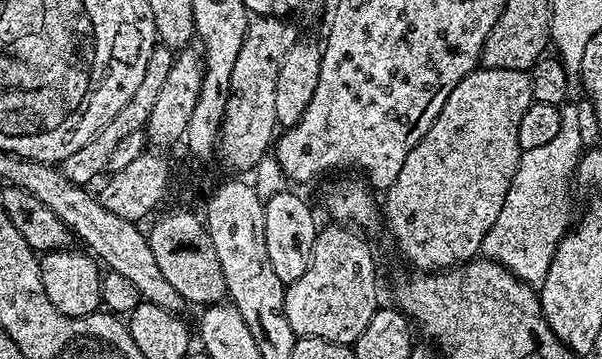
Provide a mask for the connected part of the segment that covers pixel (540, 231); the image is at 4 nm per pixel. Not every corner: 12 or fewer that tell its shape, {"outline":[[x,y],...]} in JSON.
{"outline":[[582,119],[518,156],[481,254],[538,289],[568,230]]}

